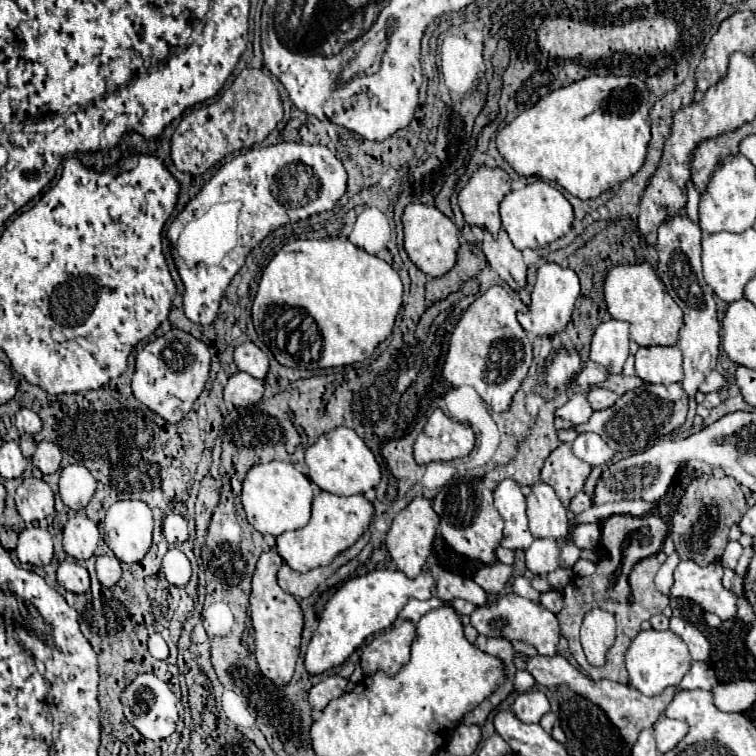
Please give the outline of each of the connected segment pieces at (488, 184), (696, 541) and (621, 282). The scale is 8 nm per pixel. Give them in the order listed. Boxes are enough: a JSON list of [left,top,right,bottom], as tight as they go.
[[458,167,512,235],[670,473,748,565],[604,263,684,347]]

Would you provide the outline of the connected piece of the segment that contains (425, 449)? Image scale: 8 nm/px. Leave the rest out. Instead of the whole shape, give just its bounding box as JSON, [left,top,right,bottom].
[414,409,474,465]

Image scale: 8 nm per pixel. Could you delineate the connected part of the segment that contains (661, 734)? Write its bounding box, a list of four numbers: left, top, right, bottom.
[654,719,688,753]

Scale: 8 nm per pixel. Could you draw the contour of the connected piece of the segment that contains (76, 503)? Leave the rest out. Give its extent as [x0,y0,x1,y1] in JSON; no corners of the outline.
[60,465,96,511]

